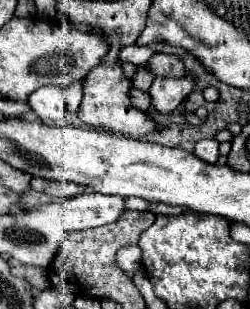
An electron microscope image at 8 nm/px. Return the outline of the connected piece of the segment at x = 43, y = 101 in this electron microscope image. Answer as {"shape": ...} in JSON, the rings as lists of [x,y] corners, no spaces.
{"shape":[[[46,85],[46,87],[34,91],[34,93],[28,97],[28,103],[30,103],[32,111],[34,111],[42,121],[64,119],[64,117],[68,115],[68,113],[64,113],[64,111],[58,111],[58,107],[54,107],[50,87],[56,87],[56,85]]]}

